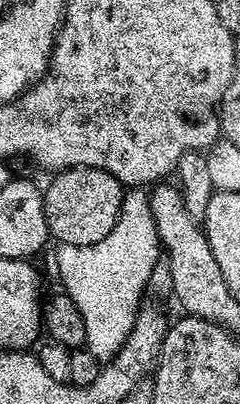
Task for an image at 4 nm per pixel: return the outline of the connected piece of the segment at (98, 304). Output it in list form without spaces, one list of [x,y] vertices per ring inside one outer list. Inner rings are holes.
[[[144,190],[125,191],[124,201],[120,207],[114,228],[102,242],[94,242],[90,246],[70,246],[60,244],[56,252],[56,272],[64,283],[63,291],[78,306],[78,314],[82,314],[82,322],[86,322],[86,347],[94,358],[107,362],[115,358],[128,341],[128,336],[136,329],[136,316],[140,313],[142,301],[145,299],[144,287],[162,256],[158,226],[154,222],[154,214],[150,210],[148,192]]]

